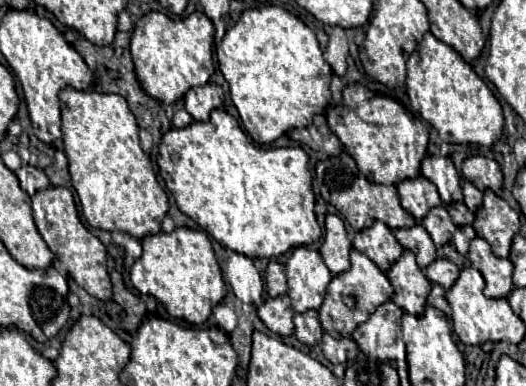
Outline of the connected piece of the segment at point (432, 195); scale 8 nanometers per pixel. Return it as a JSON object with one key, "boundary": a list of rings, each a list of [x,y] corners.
{"boundary":[[[423,176],[399,182],[397,190],[399,190],[401,206],[407,212],[411,212],[417,222],[423,220],[431,208],[443,204],[443,200],[437,194],[437,186]]]}

